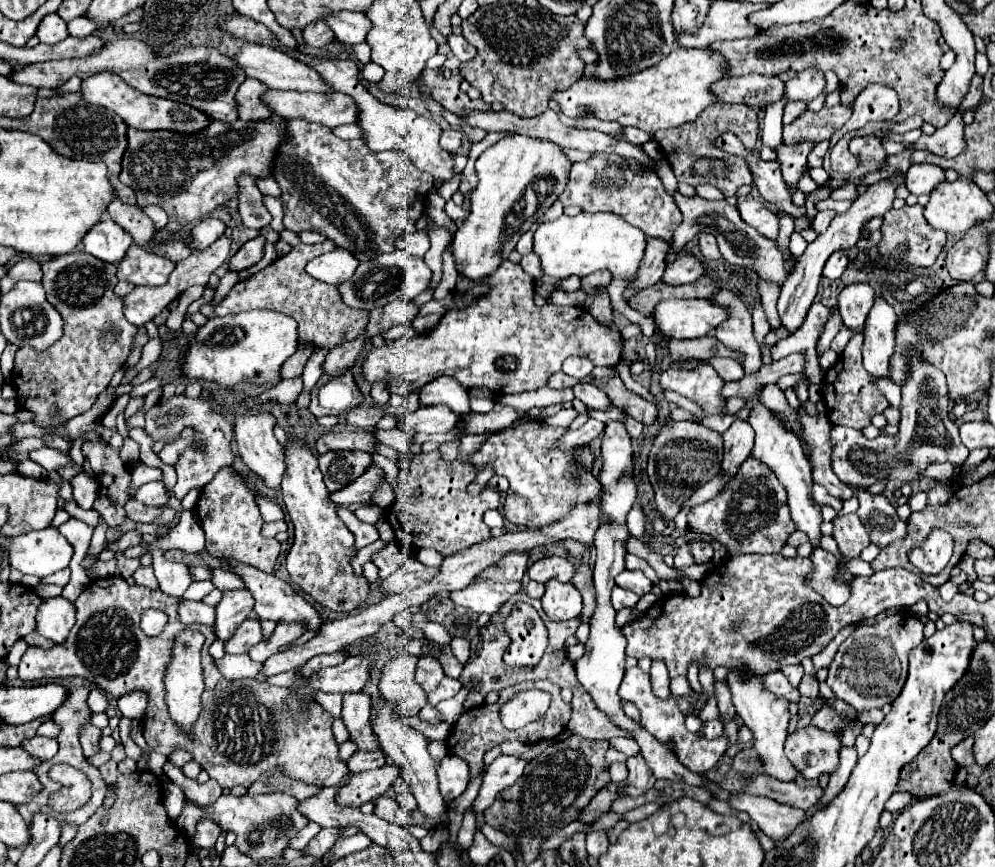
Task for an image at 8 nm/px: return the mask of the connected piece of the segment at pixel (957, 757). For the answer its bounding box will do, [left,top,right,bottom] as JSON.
[952,737,974,767]

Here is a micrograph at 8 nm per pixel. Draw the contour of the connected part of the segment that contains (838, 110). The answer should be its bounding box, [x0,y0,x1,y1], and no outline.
[784,105,852,143]

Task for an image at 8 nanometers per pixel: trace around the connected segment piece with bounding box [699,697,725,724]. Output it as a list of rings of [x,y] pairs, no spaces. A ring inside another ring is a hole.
[[[714,697],[710,698],[707,705],[700,712],[699,718],[703,721],[718,720],[721,723],[725,723],[721,717],[717,707],[717,701]]]

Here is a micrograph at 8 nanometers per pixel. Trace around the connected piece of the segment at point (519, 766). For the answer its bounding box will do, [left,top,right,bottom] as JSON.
[474,755,526,813]

